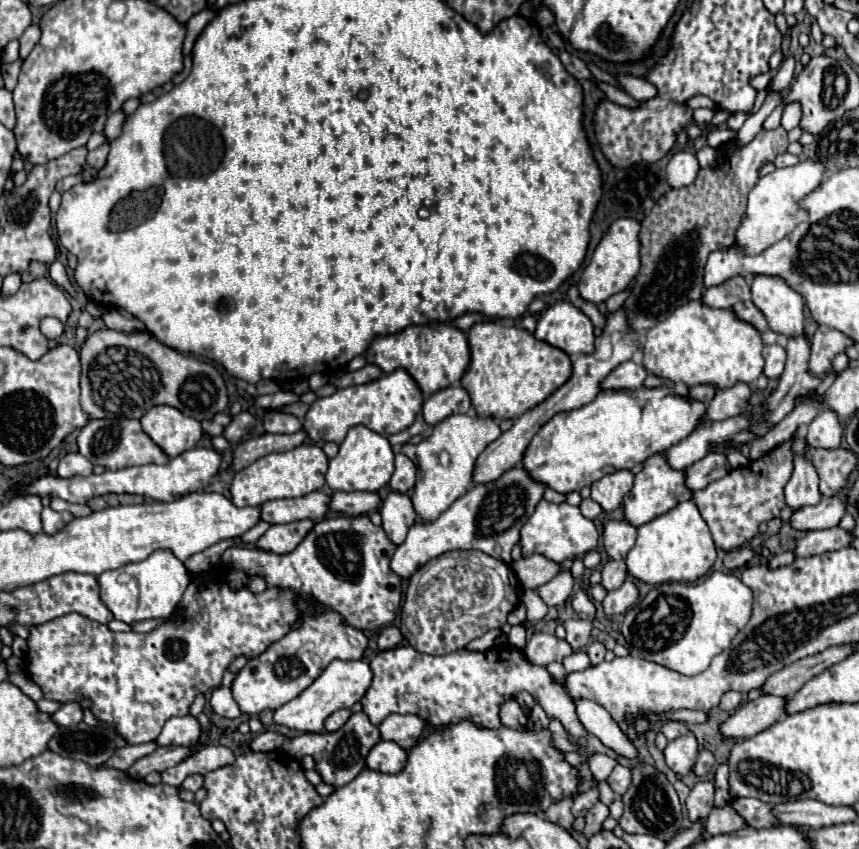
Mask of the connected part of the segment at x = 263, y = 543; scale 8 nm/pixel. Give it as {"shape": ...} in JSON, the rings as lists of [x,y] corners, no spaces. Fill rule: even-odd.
{"shape":[[[298,520],[298,522],[288,522],[288,524],[274,524],[258,540],[258,548],[270,550],[274,554],[288,554],[288,552],[292,552],[304,540],[304,536],[310,532],[312,526],[314,526],[312,520]]]}

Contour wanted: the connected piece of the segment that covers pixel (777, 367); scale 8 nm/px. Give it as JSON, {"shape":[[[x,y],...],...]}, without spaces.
{"shape":[[[780,344],[764,346],[762,356],[766,360],[764,374],[768,378],[778,378],[784,372],[784,364],[786,364],[786,350],[784,350],[784,346],[780,346]]]}

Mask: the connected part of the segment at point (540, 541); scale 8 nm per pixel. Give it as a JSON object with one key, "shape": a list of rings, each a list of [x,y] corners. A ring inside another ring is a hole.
{"shape":[[[542,500],[530,520],[524,524],[520,532],[522,556],[542,554],[554,562],[564,562],[568,558],[582,558],[586,552],[594,550],[598,544],[598,530],[592,520],[584,518],[578,506],[570,506],[566,502],[552,504]]]}

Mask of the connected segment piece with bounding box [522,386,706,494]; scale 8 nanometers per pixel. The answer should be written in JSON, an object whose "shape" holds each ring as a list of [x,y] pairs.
{"shape":[[[640,388],[632,394],[628,390],[602,390],[592,402],[578,410],[560,412],[550,422],[542,426],[542,430],[532,438],[522,466],[530,472],[530,476],[538,482],[544,482],[552,490],[560,494],[568,494],[590,486],[592,482],[600,480],[606,474],[616,470],[630,470],[636,464],[642,464],[646,458],[654,456],[654,452],[664,452],[670,446],[684,440],[692,430],[702,424],[702,412],[706,412],[706,404],[700,400],[690,400],[684,396],[674,394],[672,388]]]}

